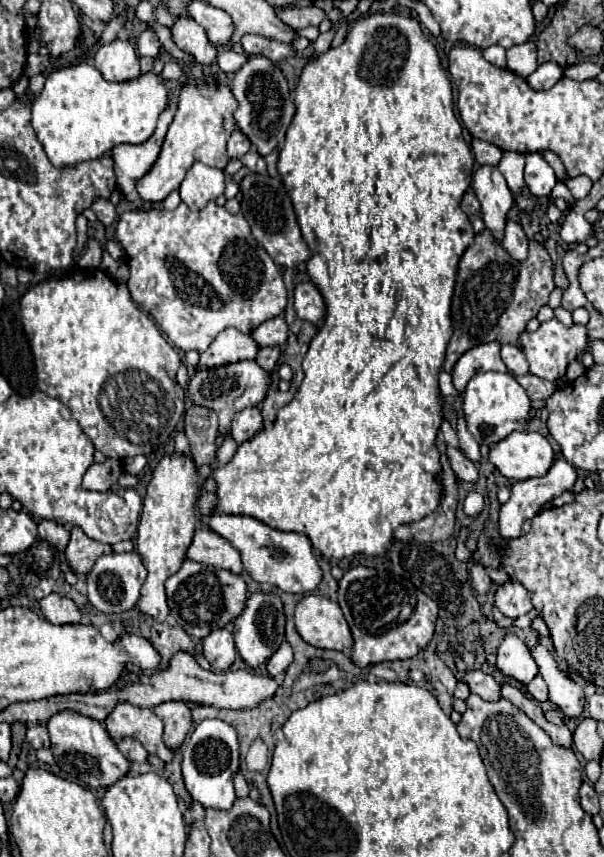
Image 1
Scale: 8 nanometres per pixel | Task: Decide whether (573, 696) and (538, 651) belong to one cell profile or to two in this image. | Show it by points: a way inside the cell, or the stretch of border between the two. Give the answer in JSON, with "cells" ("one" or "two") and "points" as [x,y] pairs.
{"cells":"one","points":[[553,677]]}

